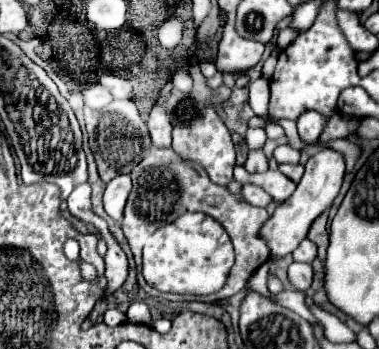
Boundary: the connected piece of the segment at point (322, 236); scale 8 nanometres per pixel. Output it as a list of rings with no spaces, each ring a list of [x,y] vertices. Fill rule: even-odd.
[[[322,213],[310,227],[308,239],[312,239],[318,247],[318,257],[320,261],[326,259],[326,249],[328,249],[328,231],[326,231],[326,223],[328,223],[328,213]]]

